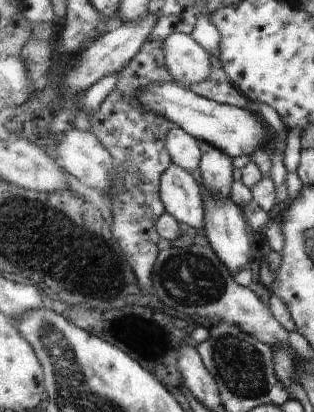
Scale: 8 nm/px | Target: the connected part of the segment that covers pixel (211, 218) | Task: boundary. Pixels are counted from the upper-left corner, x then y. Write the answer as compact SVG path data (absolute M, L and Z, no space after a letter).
M197 168L193 172L199 186L201 186L201 192L203 198L205 198L206 208L206 226L205 232L208 239L211 242L212 247L217 251L217 254L223 260L223 264L226 269L234 276L234 272L239 272L241 268L247 266L249 258L251 258L251 244L249 244L249 238L247 238L247 224L243 220L245 214L241 214L241 210L237 208L237 204L233 204L230 196L227 198L221 198L217 194L213 194L207 186L205 186L205 180L203 180L203 172L201 168Z

